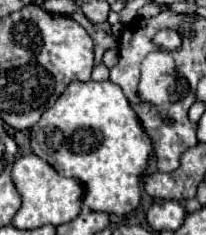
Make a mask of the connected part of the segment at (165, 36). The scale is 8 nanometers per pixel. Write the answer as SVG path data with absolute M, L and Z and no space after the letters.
M163 29L153 37L153 45L165 51L177 51L181 45L181 37L171 29Z

